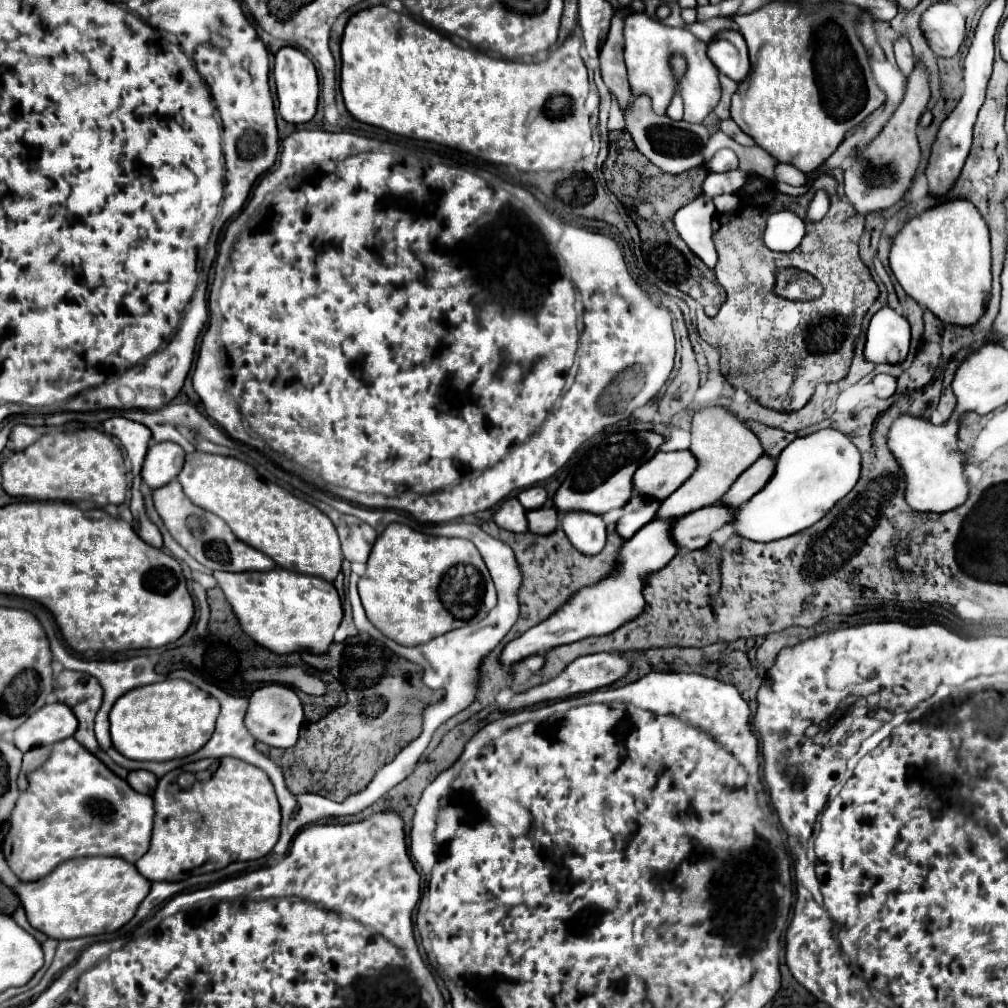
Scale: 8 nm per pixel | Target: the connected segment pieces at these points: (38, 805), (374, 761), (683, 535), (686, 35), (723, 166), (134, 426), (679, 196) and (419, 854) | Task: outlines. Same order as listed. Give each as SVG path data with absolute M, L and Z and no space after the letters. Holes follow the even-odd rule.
M67 738L63 742L57 742L49 760L29 774L29 786L19 794L19 800L11 814L11 830L3 840L3 854L11 872L21 882L35 882L47 876L57 864L79 856L119 856L133 864L149 848L151 826L153 798L137 794L125 780L115 776L75 738Z
M357 634L341 644L331 644L325 654L303 652L301 658L309 666L333 674L347 692L347 704L333 708L315 724L307 724L299 734L297 746L287 750L261 742L255 746L281 766L285 784L293 794L313 792L343 802L351 792L363 790L381 766L391 762L405 744L419 736L423 710L441 698L421 682L419 666L391 654L369 634Z
M707 506L707 508L699 508L691 514L685 514L681 518L677 518L671 524L671 540L675 542L675 546L679 548L703 548L709 542L709 534L713 530L723 528L725 524L729 524L733 520L733 510L729 510L727 506Z
M629 14L625 22L625 64L629 72L629 84L635 94L649 94L653 98L653 110L655 114L665 114L669 108L669 102L675 94L679 94L684 102L683 120L689 124L699 124L703 118L717 106L721 98L721 86L719 86L719 70L713 66L713 62L707 58L707 44L695 38L689 30L663 30L663 24L649 18L647 14ZM675 54L681 54L687 60L687 72L683 78L677 78L671 68L671 58Z
M719 150L709 162L707 162L709 172L727 172L737 168L737 156L733 150Z
M109 418L103 422L105 432L113 434L121 440L121 444L127 450L127 456L131 460L131 472L135 478L139 478L141 472L141 464L145 458L145 452L149 448L149 438L151 432L147 430L147 426L139 424L139 422L131 422L127 418Z
M631 150L625 154L625 162L635 164L637 172L641 172L645 176L645 184L639 186L639 196L637 202L629 202L629 216L633 212L633 222L639 228L641 234L641 250L643 250L643 258L647 262L647 266L667 284L673 284L675 288L679 288L681 292L689 294L691 298L699 300L705 306L705 314L707 316L715 316L721 308L721 304L725 302L723 296L723 288L717 284L715 274L711 268L707 268L689 248L687 244L679 238L675 226L673 226L673 214L689 204L691 200L695 200L701 194L701 184L705 180L705 166L693 168L689 172L683 174L665 174L661 172L657 166L653 166L647 158L643 158L643 154L639 154L637 150Z
M451 766L449 770L441 772L423 790L423 796L415 810L413 830L411 830L411 852L425 876L431 872L433 856L435 856L433 830L435 830L435 818L439 812L439 798L443 798L443 794L447 794L447 786L451 786L451 778L455 778L457 772L459 772L459 766Z

